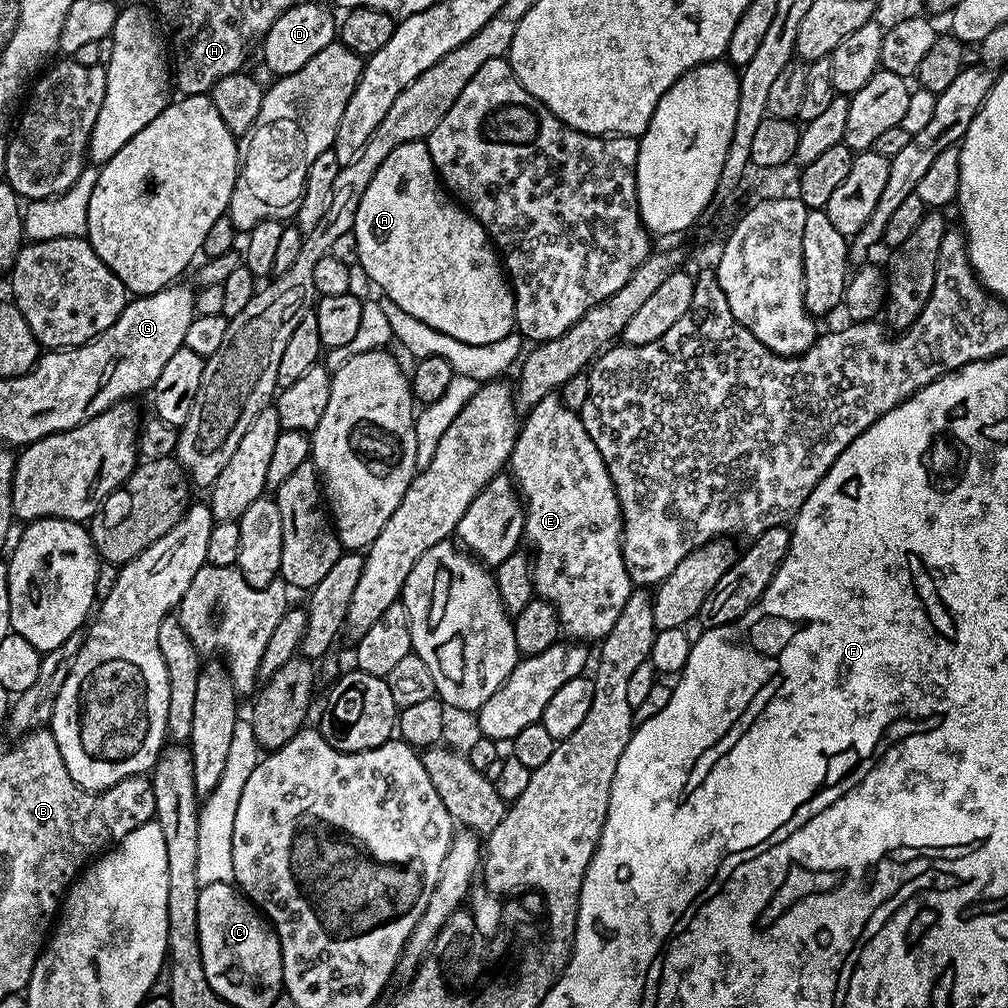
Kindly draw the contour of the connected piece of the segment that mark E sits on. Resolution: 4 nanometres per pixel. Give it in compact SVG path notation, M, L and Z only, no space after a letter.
M559 394L546 396L534 407L527 410L516 434L516 441L514 442L514 450L512 451L512 459L510 461L510 475L518 489L518 495L524 506L524 540L527 543L532 543L532 548L536 551L536 557L533 555L530 560L532 565L532 586L535 595L541 600L550 601L556 607L561 629L567 635L569 632L573 636L569 636L573 641L593 640L593 642L599 642L603 640L606 634L610 634L610 630L614 630L614 622L618 622L618 614L622 614L622 606L626 606L626 598L630 598L630 594L634 590L632 579L626 570L626 562L624 561L622 546L620 545L624 531L624 519L620 516L618 494L616 493L614 482L606 470L606 462L602 458L602 454L598 454L598 446L594 446L594 442L584 425L581 413L566 407L564 399Z

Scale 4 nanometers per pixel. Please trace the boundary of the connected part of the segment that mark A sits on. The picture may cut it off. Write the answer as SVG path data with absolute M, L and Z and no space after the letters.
M423 140L406 142L393 150L378 166L378 174L370 178L370 186L366 186L366 194L362 194L362 202L358 202L358 214L352 227L358 242L358 264L364 267L364 272L381 288L383 295L398 304L402 311L413 315L418 321L425 323L458 342L468 344L492 344L513 335L516 326L516 298L512 291L512 285L502 267L502 261L488 238L488 231L480 224L479 220L468 211L467 208L454 202L453 197L446 191L441 179L436 174L436 167L430 158L430 150Z

